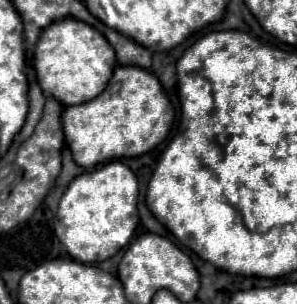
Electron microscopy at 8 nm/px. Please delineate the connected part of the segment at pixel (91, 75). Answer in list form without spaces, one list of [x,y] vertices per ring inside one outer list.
[[[73,17],[53,21],[49,27],[45,27],[35,49],[37,81],[45,93],[53,95],[63,105],[95,99],[95,95],[99,95],[99,91],[103,91],[107,85],[107,79],[111,79],[113,67],[115,51],[107,39],[91,25]]]

